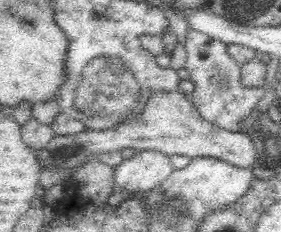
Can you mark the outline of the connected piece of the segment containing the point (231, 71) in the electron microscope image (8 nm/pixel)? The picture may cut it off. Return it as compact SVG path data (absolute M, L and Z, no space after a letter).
M189 28L186 31L184 38L186 61L183 68L188 71L188 79L194 84L194 89L187 94L187 99L205 121L230 133L241 133L244 131L240 127L244 124L241 121L249 119L253 108L265 95L265 90L262 87L249 87L242 84L242 64L237 63L228 54L227 46L226 43L197 30Z

